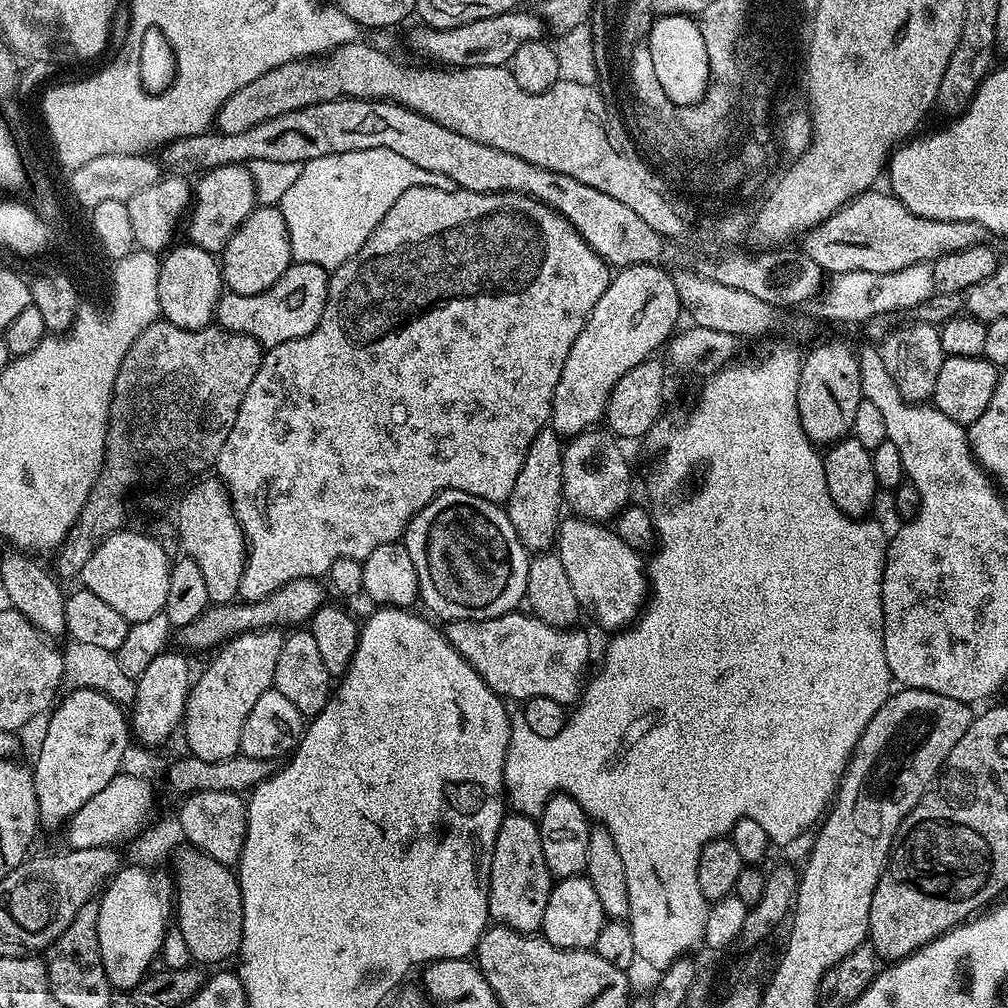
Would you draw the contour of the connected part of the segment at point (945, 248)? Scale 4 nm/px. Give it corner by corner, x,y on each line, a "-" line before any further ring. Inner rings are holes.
869,190
844,204
830,218
805,232
802,251
825,273
866,270
870,274
890,274
921,262
931,262
954,250
966,250
983,244
986,233
974,222
942,222
922,218
887,191

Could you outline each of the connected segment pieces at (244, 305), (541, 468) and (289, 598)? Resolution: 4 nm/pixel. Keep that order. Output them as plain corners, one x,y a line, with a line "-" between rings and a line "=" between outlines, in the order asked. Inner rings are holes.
293,262
288,265
282,278
278,278
274,286
262,290
262,294
243,296
225,291
216,307
215,323
225,332
249,336
265,349
302,338
316,329
322,318
322,310
326,310
328,278
329,273
320,266
=
546,426
534,438
523,460
522,470
508,495
505,511
518,534
519,540
530,552
547,551
553,547
562,519
564,484
561,482
564,444
551,427
=
316,578
295,580
278,590
274,590
266,598
247,602
233,602
231,604
212,604
194,622
179,629
178,640
196,652
204,652
207,648
216,650
234,636
241,636
244,632
259,632
261,628
280,628
288,626
304,626
312,619
326,602
324,596
325,585
-
322,584
322,585
320,585

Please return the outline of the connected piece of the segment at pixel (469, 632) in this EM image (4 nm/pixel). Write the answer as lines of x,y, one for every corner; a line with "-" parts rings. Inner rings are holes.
517,610
515,612
502,614
498,618
486,618
485,620
449,620
446,624
446,635
450,646
454,646
454,650
458,650
458,654
462,654
462,658
466,658
466,662
470,662
470,666
474,666
474,670
484,679
486,686
490,686
490,690
497,692
501,698
507,698
509,701
511,701
510,699
517,700
517,702
523,702
530,698
554,698
554,702
565,706
572,706
581,699
582,685
586,680
584,671
587,670
588,659
592,656
592,644
588,641
587,634
579,632
578,629
579,627
576,626
571,628
555,628
546,622
542,622
538,617
529,614
527,611

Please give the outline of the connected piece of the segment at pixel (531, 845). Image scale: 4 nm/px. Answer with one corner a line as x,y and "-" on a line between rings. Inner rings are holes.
505,815
490,862
489,917
497,925
513,928
515,932
539,933
553,883
552,871
546,866
546,857
542,854
542,838
537,821
531,816

